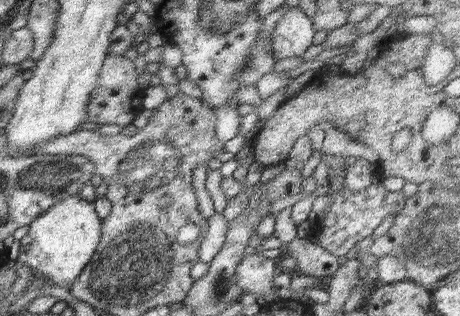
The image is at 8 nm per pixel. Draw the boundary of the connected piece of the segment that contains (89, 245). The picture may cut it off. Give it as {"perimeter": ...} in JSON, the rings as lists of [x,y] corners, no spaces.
{"perimeter":[[[80,193],[69,194],[28,225],[28,234],[20,240],[18,261],[49,277],[55,286],[69,289],[95,255],[101,239],[102,220],[95,212],[94,202],[83,198]]]}

